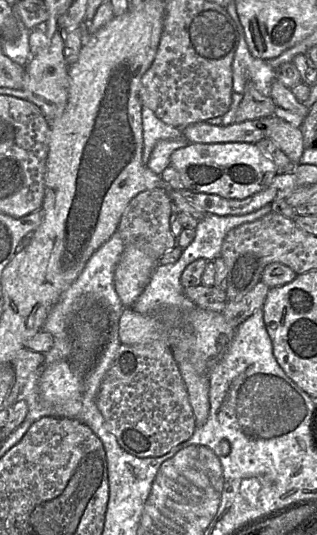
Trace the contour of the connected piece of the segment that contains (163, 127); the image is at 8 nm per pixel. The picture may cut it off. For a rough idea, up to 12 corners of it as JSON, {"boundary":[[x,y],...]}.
{"boundary":[[142,107],[143,154],[147,165],[160,140],[186,139],[180,128]]}

